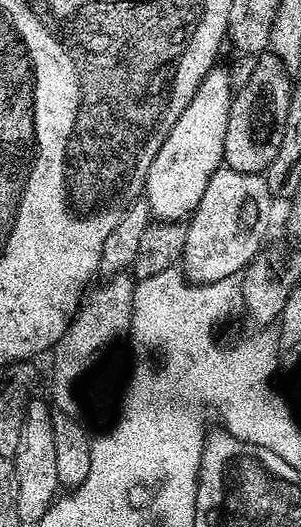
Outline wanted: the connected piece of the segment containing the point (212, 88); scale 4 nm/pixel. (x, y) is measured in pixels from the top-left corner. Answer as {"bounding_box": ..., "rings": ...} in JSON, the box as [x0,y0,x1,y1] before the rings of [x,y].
{"bounding_box":[145,65,233,221],"rings":[[[216,65],[208,71],[185,113],[177,117],[177,125],[173,125],[165,145],[161,145],[157,157],[153,157],[153,165],[149,165],[145,198],[156,220],[183,221],[192,216],[198,209],[210,178],[223,163],[233,86],[230,73],[222,71],[221,67]]]}

